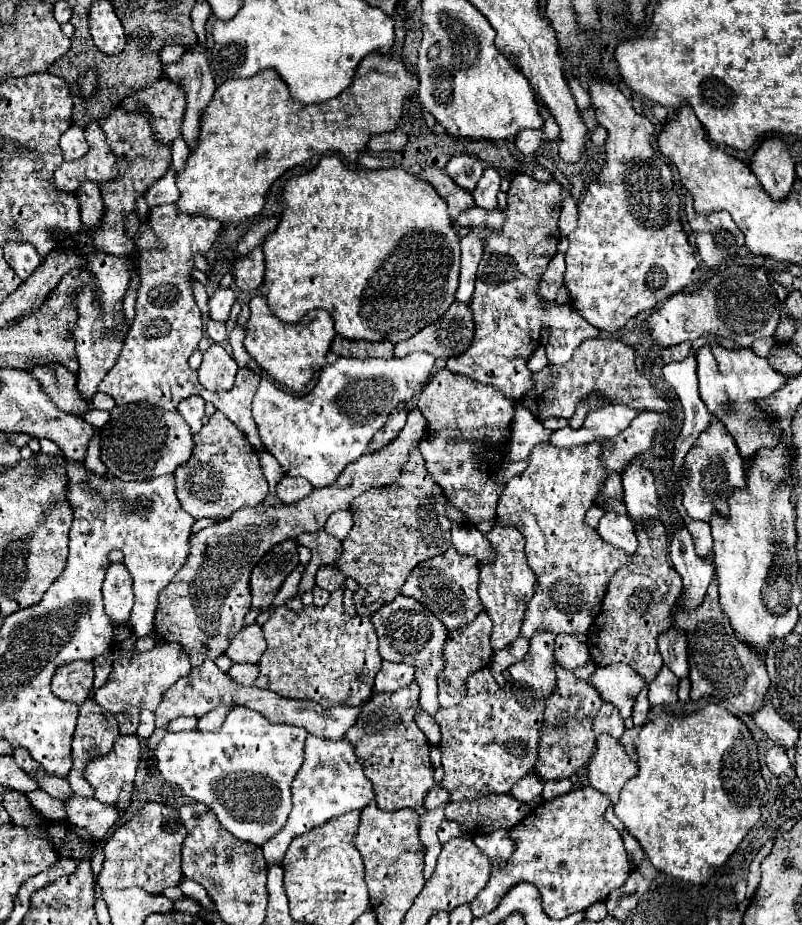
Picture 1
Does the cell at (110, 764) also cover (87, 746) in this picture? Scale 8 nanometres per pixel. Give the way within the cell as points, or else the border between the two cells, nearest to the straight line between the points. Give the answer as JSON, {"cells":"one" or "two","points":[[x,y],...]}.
{"cells":"two","points":[[94,798],[94,788],[83,777],[83,773],[87,765],[92,761],[92,758],[102,757],[111,752],[120,734]]}

